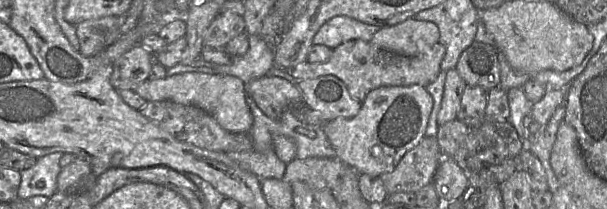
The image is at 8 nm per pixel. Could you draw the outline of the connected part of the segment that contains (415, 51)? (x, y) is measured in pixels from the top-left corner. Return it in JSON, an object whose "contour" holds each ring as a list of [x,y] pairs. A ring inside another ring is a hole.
{"contour":[[[410,18],[394,26],[381,27],[370,40],[374,46],[404,56],[416,56],[439,42],[438,27]]]}

